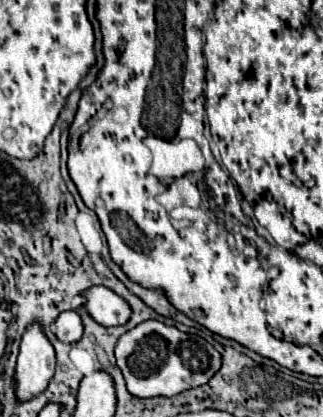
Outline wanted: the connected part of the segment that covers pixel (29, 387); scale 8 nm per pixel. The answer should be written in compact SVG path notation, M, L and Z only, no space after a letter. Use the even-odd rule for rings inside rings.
M34 322L26 328L20 344L18 364L16 364L16 396L18 400L30 400L42 390L46 390L50 378L54 376L56 352L50 344L44 328Z

